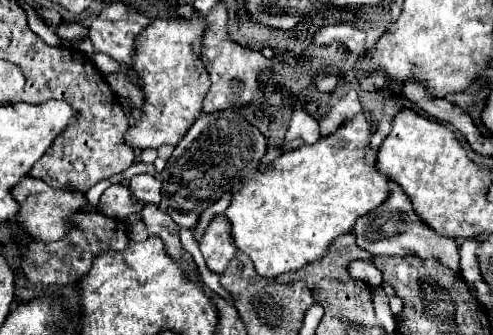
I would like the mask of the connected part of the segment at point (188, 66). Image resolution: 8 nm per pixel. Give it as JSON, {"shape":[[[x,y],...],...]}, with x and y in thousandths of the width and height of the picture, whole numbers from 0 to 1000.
{"shape":[[[396,48],[387,66],[371,54],[310,60],[294,96],[278,113],[270,191],[262,197],[290,245],[286,275],[294,310],[286,316],[286,352],[254,394],[254,430],[266,442],[323,442],[331,430],[359,436],[383,376],[412,340],[408,299],[424,269],[424,221],[404,179],[408,101],[416,60]]]}

